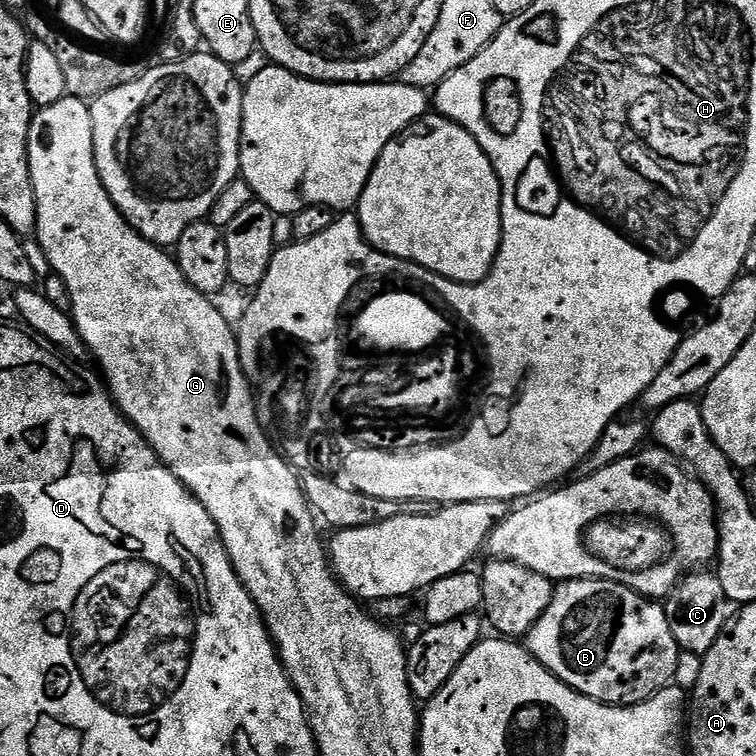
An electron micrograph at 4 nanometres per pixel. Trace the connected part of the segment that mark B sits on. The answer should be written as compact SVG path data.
M565 580L557 583L552 593L550 606L544 611L542 618L538 620L535 626L528 631L526 647L528 653L536 661L542 666L546 666L546 670L554 673L566 686L570 686L574 691L581 692L583 696L589 696L603 704L615 704L617 706L643 704L644 701L651 698L654 694L658 694L663 688L669 687L675 681L672 679L675 678L676 671L680 668L680 656L682 657L682 650L670 630L670 622L668 621L667 614L664 612L664 604L638 594L618 582L610 582L609 580Z

